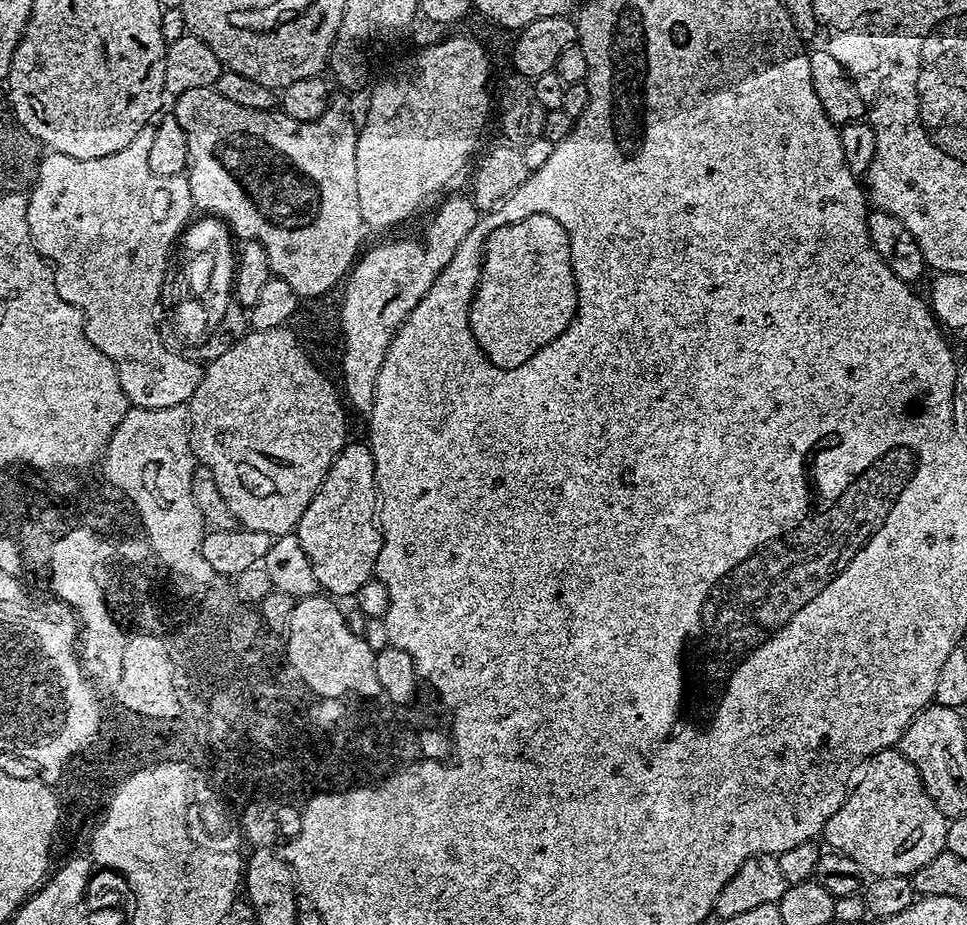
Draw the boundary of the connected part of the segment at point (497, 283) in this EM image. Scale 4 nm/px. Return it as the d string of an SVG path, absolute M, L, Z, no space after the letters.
M528 215L489 236L469 320L475 340L492 364L500 369L524 365L568 328L576 310L572 240L556 218Z

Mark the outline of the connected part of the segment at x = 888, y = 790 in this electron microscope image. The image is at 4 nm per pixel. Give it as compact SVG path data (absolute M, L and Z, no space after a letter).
M895 747L874 753L864 761L863 772L864 777L855 781L842 806L826 822L823 843L831 851L854 858L869 877L898 874L911 878L946 851L949 817L934 806L918 770Z

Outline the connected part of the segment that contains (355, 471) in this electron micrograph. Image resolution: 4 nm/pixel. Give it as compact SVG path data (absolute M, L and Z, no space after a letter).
M367 443L345 444L320 492L306 506L306 514L302 514L294 535L302 542L302 550L306 550L306 558L314 566L314 575L329 597L355 597L366 581L373 579L382 529L378 523L376 463Z

